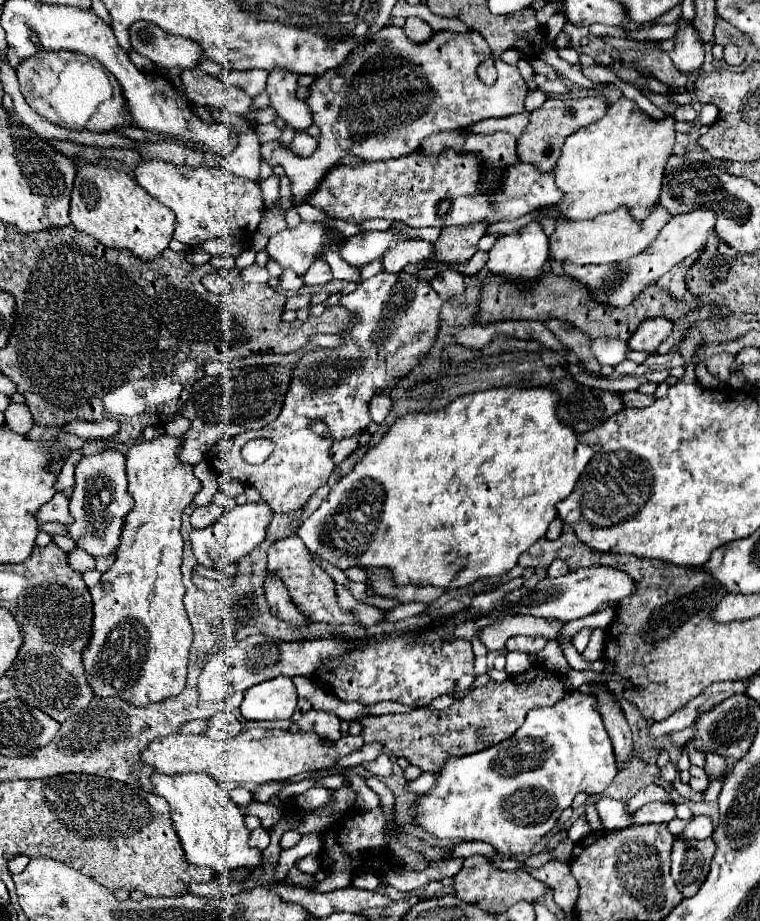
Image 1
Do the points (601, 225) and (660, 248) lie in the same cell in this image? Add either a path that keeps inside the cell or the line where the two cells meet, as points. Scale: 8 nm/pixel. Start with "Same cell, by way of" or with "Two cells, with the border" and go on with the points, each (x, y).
Two cells, with the border (619, 262), (623, 262), (643, 252), (643, 249), (646, 249), (647, 245), (650, 245), (651, 241), (658, 237), (662, 228), (669, 222)

